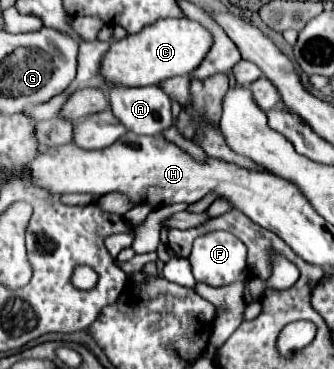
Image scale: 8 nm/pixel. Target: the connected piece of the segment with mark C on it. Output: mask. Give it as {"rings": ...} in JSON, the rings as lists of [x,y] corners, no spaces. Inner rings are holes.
{"rings":[[[190,18],[158,20],[150,26],[144,26],[138,34],[128,34],[126,38],[114,42],[102,58],[100,74],[106,80],[114,80],[124,86],[160,84],[172,76],[192,74],[210,52],[210,46],[212,34],[208,28],[200,26],[200,22]]]}

